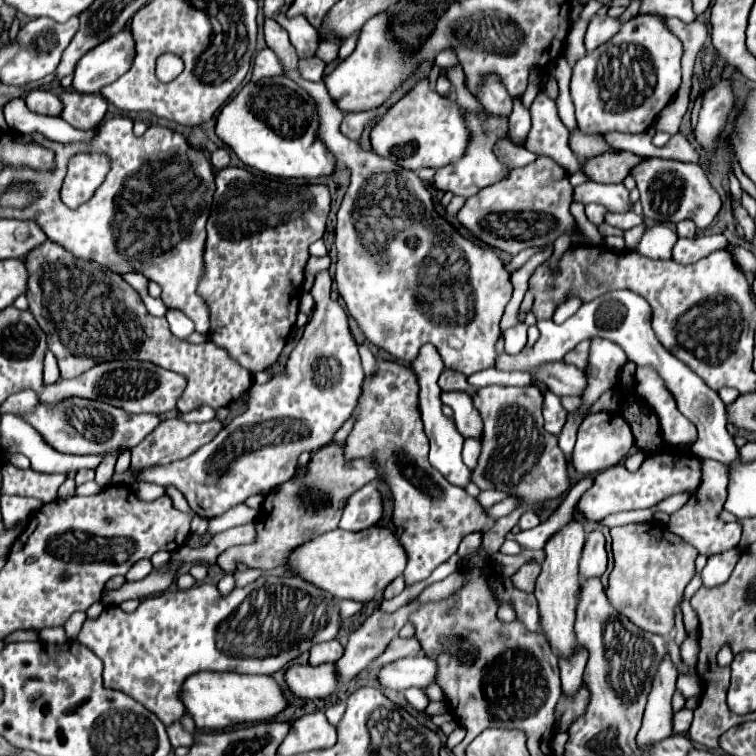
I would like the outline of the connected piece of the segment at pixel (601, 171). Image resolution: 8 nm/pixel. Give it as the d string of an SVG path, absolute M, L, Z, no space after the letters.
M614 151L614 153L602 153L592 159L586 159L582 163L584 175L588 179L598 183L620 183L634 165L638 165L642 157L626 153L626 151Z

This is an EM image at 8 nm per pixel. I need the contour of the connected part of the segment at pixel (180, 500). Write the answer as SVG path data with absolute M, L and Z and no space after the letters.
M166 487L166 495L172 499L172 503L174 503L174 507L178 507L180 511L190 511L190 507L188 507L188 501L186 501L186 497L176 489L176 487Z

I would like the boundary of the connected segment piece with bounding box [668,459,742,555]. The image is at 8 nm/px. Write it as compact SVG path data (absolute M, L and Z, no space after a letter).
M702 459L702 487L686 501L686 505L682 509L678 509L676 513L670 515L668 521L668 529L678 535L680 539L688 541L688 545L692 545L694 549L698 549L698 553L704 555L714 555L726 549L732 549L738 545L740 535L742 535L742 525L738 521L734 523L726 523L720 519L720 513L724 509L724 499L726 499L726 489L728 489L728 467L724 467L718 461L710 461L710 459Z

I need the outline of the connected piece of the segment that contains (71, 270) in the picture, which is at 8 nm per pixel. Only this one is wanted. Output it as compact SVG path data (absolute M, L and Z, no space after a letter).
M52 241L34 249L32 255L26 257L26 265L30 273L26 293L30 313L48 335L48 347L58 359L62 379L74 379L96 363L114 359L150 361L188 379L188 389L176 407L180 413L202 405L212 409L226 407L252 387L252 373L222 347L212 341L192 345L176 339L168 321L150 315L140 295L122 279L122 275L100 267L98 263L76 259L70 251Z

